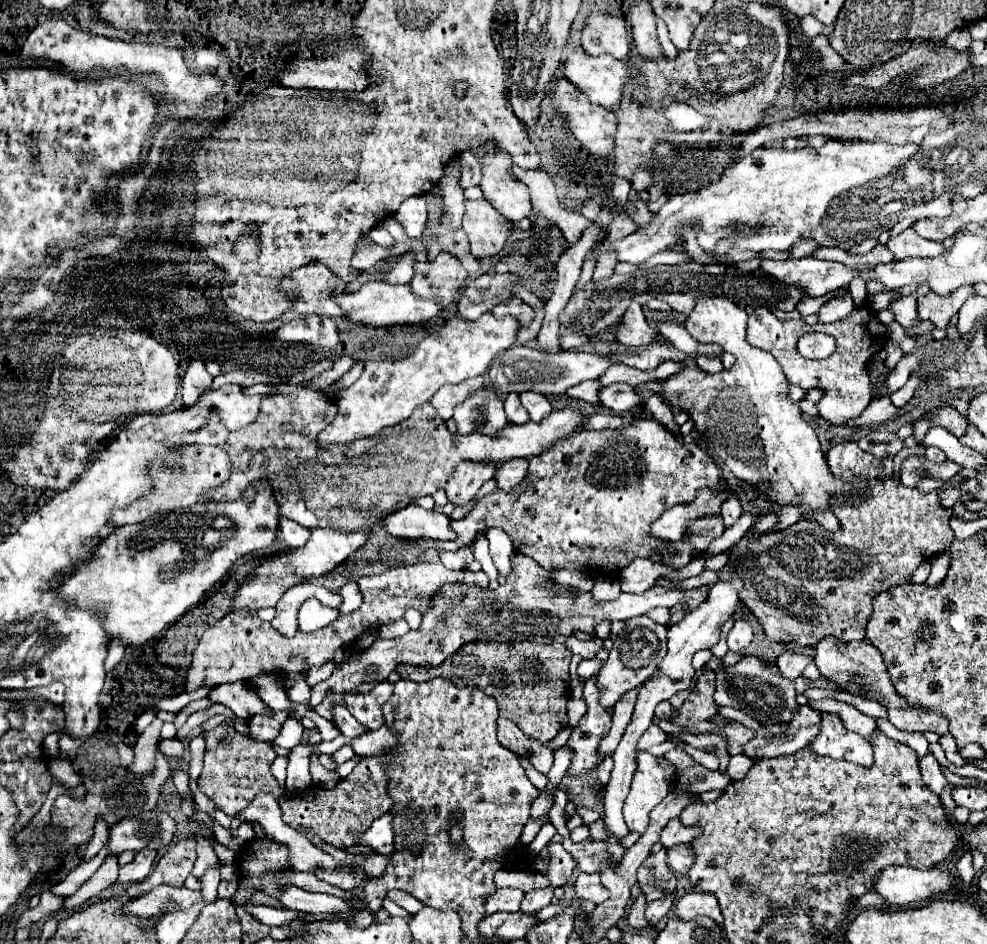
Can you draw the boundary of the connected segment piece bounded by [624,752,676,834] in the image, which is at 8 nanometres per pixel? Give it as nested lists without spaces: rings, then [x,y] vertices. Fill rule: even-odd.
[[[650,752],[638,754],[638,770],[624,802],[624,822],[632,832],[646,830],[652,808],[664,800],[674,776],[676,768],[666,758]]]

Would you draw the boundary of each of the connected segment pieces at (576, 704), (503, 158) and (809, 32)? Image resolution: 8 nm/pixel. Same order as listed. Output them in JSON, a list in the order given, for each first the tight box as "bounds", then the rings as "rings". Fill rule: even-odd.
[{"bounds":[567,698,587,726],"rings":[[[570,698],[567,703],[569,725],[577,726],[582,716],[587,712],[587,706],[583,699]]]},{"bounds":[480,150,530,222],"rings":[[[496,150],[484,156],[482,162],[482,182],[480,188],[490,204],[510,222],[520,222],[530,216],[530,196],[528,188],[512,180],[508,168],[512,160],[504,150]]]},{"bounds":[800,16,832,40],"rings":[[[804,16],[804,18],[800,18],[800,30],[802,30],[802,34],[808,38],[808,40],[812,40],[816,34],[820,34],[820,32],[824,32],[824,34],[830,34],[832,32],[832,26],[826,26],[826,24],[822,24],[820,20],[814,20],[812,16]]]}]

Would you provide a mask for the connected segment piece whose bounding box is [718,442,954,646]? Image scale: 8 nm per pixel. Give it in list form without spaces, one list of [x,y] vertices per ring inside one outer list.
[[[844,442],[836,444],[828,452],[826,462],[834,476],[844,476],[848,480],[862,478],[868,486],[868,492],[862,490],[862,496],[856,496],[856,500],[842,500],[840,494],[834,496],[832,512],[840,520],[840,530],[828,532],[816,520],[798,520],[794,526],[764,534],[762,538],[744,536],[728,550],[728,564],[734,568],[720,570],[718,576],[718,580],[724,582],[734,576],[744,582],[740,598],[758,618],[764,636],[772,642],[784,640],[814,646],[826,636],[834,636],[844,642],[864,640],[866,622],[872,614],[872,600],[890,586],[906,584],[920,562],[944,552],[950,546],[950,538],[954,538],[954,532],[948,526],[952,510],[940,506],[936,492],[920,494],[916,488],[908,488],[892,480],[888,476],[888,462],[892,462],[890,456],[886,456],[886,460],[878,460],[876,456],[860,450],[856,442]]]

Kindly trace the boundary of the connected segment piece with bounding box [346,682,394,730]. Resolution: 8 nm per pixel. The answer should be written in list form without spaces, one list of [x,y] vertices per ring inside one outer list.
[[[382,682],[370,694],[358,694],[358,696],[346,694],[350,714],[354,714],[354,718],[358,718],[358,722],[368,726],[370,730],[384,726],[382,706],[388,702],[392,690],[394,690],[394,686],[390,682]]]

